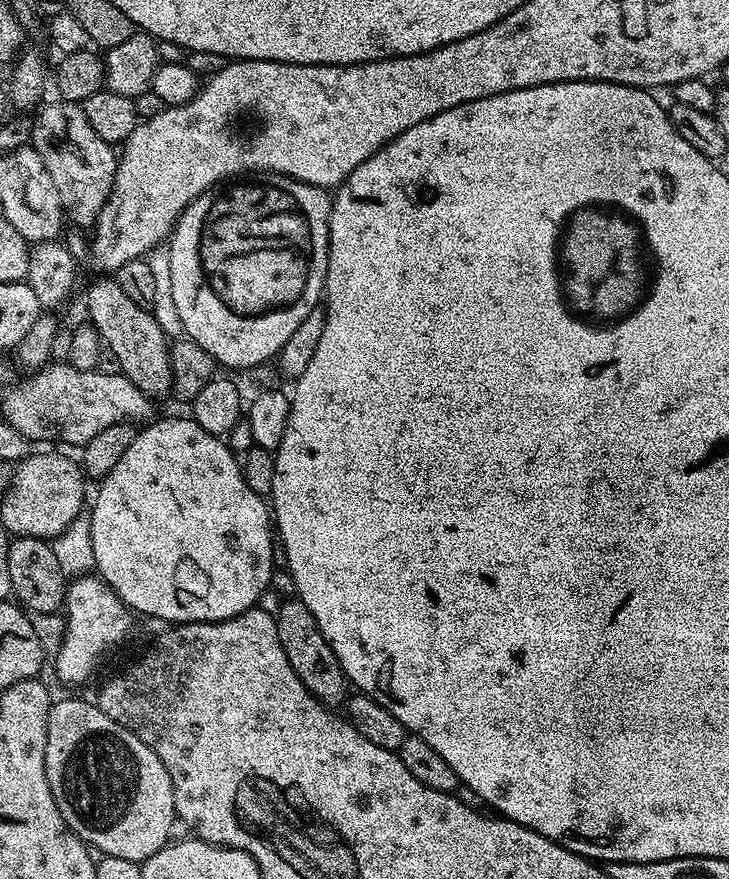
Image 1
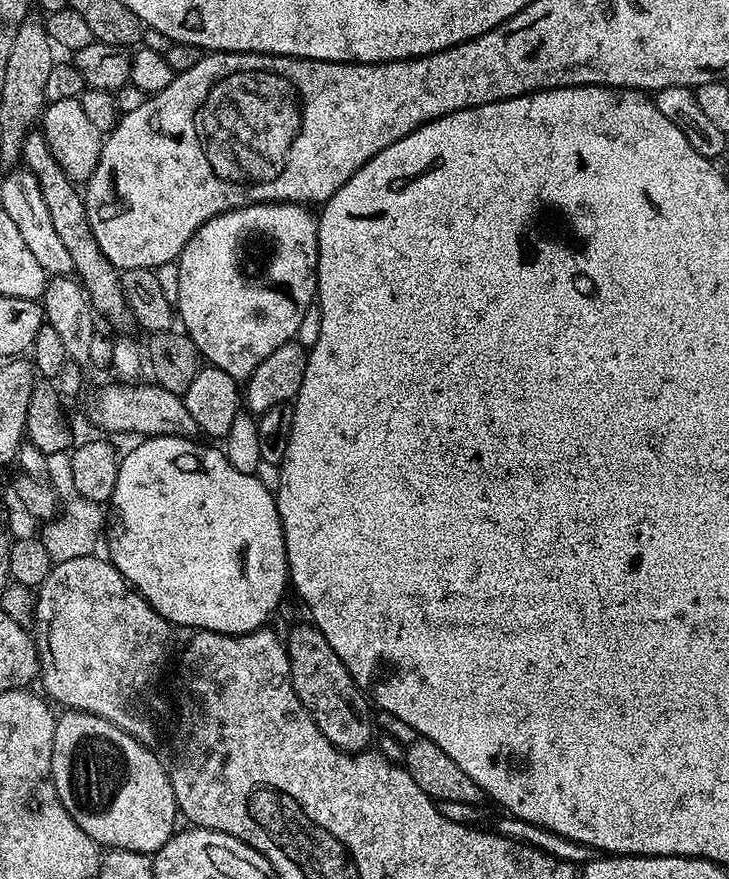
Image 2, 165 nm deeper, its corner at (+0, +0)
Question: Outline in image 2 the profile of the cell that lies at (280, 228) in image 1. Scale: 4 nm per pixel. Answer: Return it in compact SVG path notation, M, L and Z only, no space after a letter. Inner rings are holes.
M269 202L267 204L248 204L244 208L232 208L229 212L218 214L210 218L198 229L186 242L178 261L180 273L178 274L178 298L174 301L175 311L178 313L178 320L182 323L183 331L194 342L194 346L200 352L201 357L211 367L231 372L233 374L251 374L256 369L257 364L264 361L272 351L278 350L278 346L289 343L292 336L304 324L304 315L308 312L308 307L313 307L317 299L316 290L316 263L318 262L318 234L316 233L317 217L308 213L309 209L303 204L281 204L279 202Z

